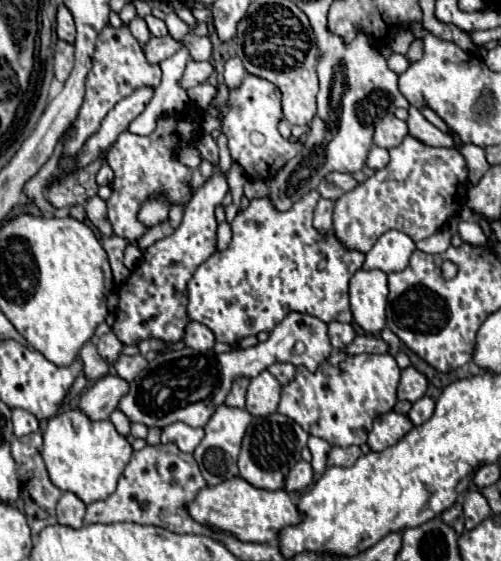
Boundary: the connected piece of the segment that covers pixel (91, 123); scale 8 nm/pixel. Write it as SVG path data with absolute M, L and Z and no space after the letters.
M105 26L97 36L93 68L85 80L85 100L81 104L77 118L73 120L73 124L69 126L69 130L65 134L61 156L75 158L79 154L79 150L83 148L83 144L89 140L89 136L93 136L99 130L103 118L109 114L109 110L113 110L113 106L119 100L123 100L125 96L129 96L133 90L137 90L141 86L155 88L159 84L161 84L161 68L157 64L147 62L143 48L139 46L137 38L129 32L129 28Z

